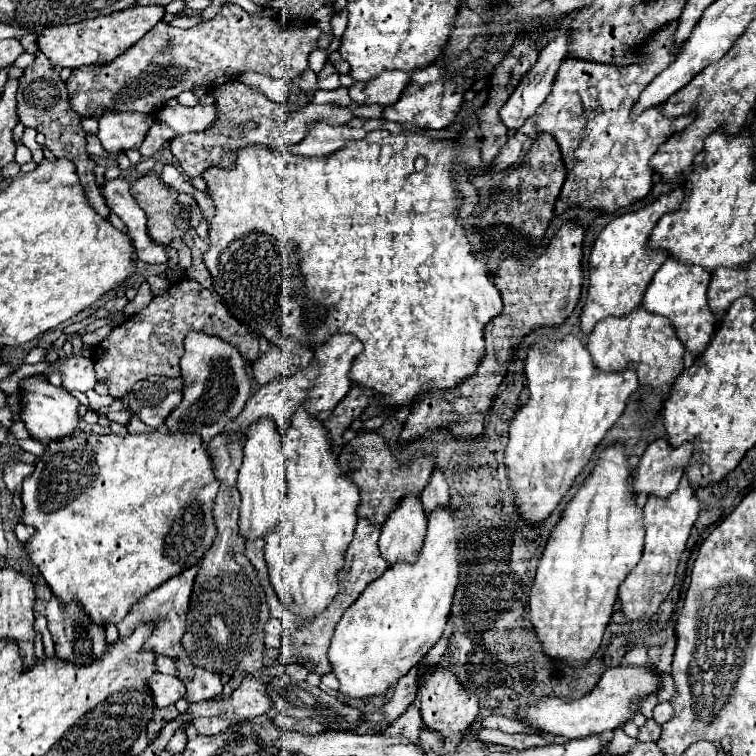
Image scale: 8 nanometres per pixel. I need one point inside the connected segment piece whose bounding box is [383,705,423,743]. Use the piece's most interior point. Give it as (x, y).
(409, 725)

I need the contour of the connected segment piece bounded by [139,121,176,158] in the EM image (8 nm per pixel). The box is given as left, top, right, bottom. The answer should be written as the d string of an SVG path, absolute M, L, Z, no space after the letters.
M154 121L146 137L139 148L139 152L144 158L154 156L154 154L165 144L176 137L175 132L163 121Z

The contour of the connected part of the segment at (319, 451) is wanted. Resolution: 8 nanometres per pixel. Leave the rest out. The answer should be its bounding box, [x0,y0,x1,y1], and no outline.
[265,409,359,623]

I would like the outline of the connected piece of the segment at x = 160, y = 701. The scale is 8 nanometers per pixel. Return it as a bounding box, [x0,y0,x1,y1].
[149,673,185,709]

